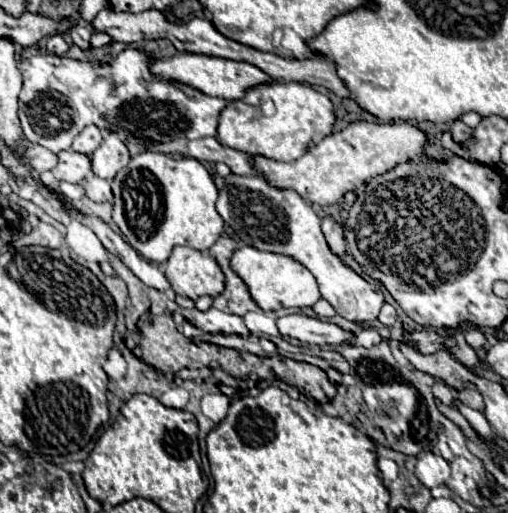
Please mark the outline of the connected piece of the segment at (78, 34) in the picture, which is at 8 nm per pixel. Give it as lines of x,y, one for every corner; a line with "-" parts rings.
77,24
77,26
73,26
73,28
69,30
69,34
71,34
71,38
73,38
73,42
75,42
77,46
81,46
83,50
89,48
89,36
91,36
91,30
89,30
89,28

